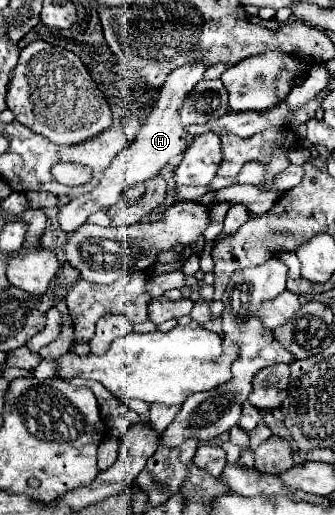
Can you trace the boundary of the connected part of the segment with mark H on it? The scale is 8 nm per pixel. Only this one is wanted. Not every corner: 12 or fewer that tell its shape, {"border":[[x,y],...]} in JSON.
{"border":[[207,67],[175,69],[135,143],[59,207],[65,233],[155,177],[185,147],[179,111]]}

